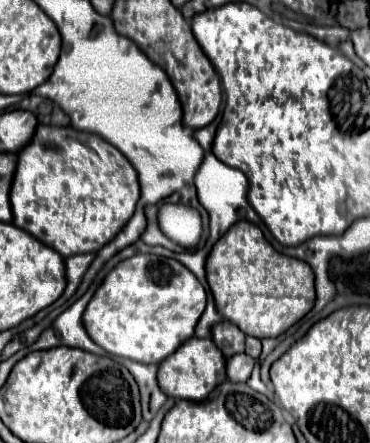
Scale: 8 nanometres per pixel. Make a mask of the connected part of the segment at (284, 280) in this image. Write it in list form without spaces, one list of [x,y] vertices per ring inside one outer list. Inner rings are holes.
[[[248,221],[234,223],[234,227],[230,227],[212,247],[206,259],[206,281],[222,319],[258,339],[284,333],[312,309],[316,299],[310,265],[302,259],[278,253],[264,239],[262,231]]]

